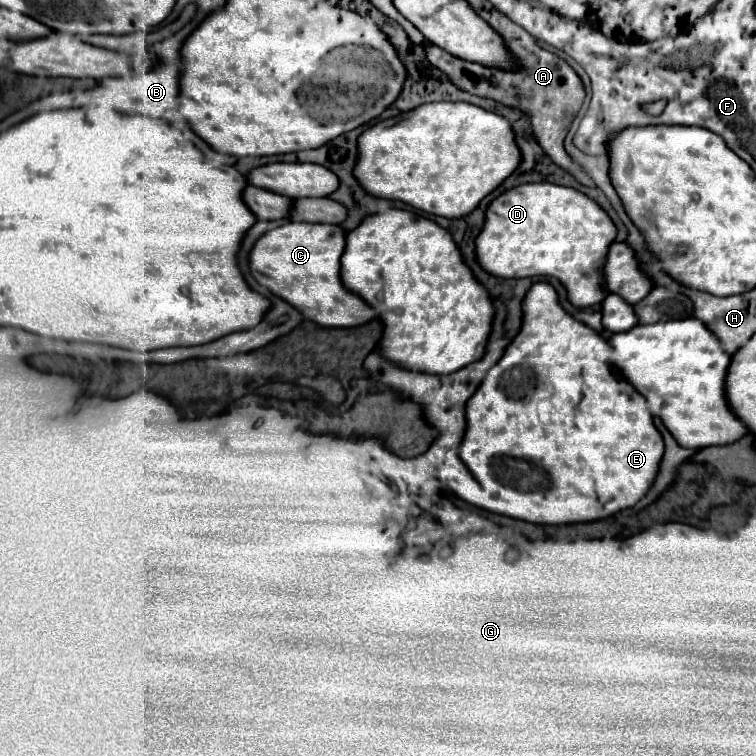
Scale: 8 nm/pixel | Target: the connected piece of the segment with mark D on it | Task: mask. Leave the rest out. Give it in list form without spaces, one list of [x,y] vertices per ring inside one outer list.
[[[550,182],[522,184],[488,206],[486,224],[476,238],[476,254],[482,268],[494,276],[554,276],[568,288],[570,302],[586,308],[608,296],[604,264],[616,234],[612,218],[586,194]]]

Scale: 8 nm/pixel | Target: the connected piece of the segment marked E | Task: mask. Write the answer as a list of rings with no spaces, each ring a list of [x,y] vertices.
[[[534,284],[522,310],[524,322],[518,336],[468,400],[468,428],[462,444],[466,466],[486,492],[506,502],[510,518],[532,524],[596,522],[632,508],[652,488],[664,456],[664,440],[654,426],[646,398],[612,364],[608,340],[560,306],[552,284]]]

